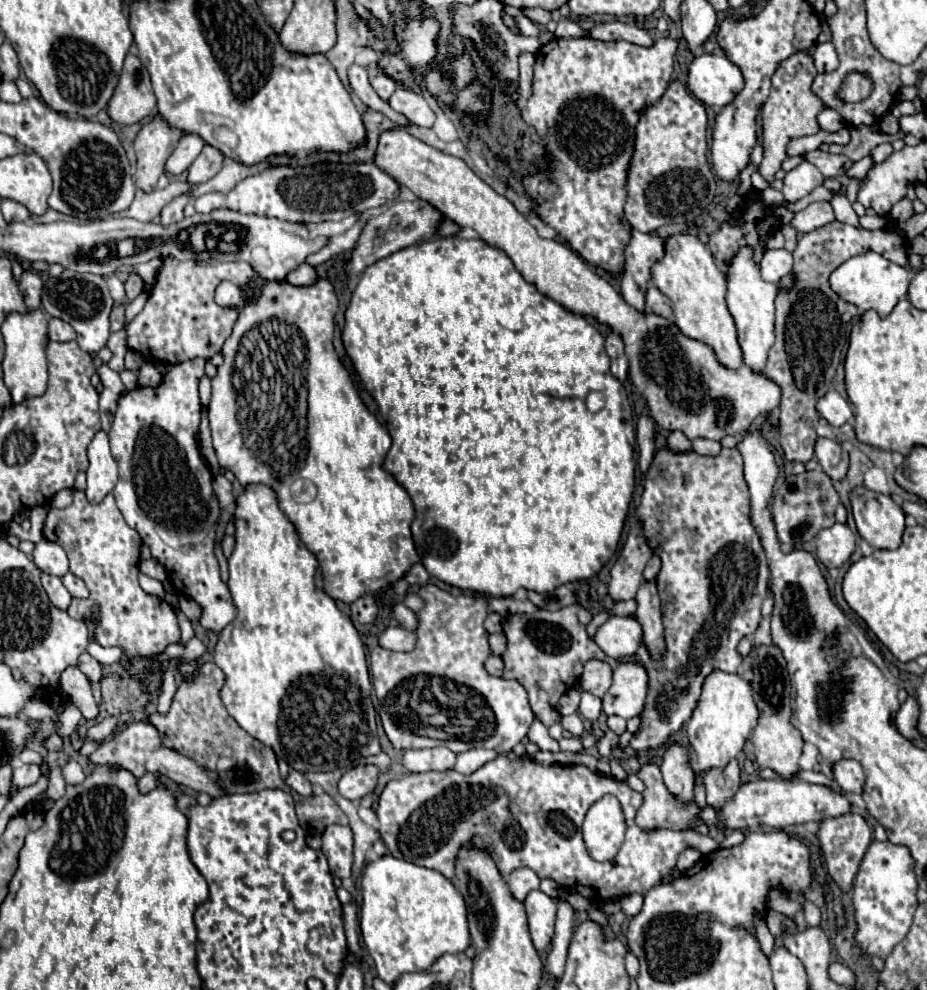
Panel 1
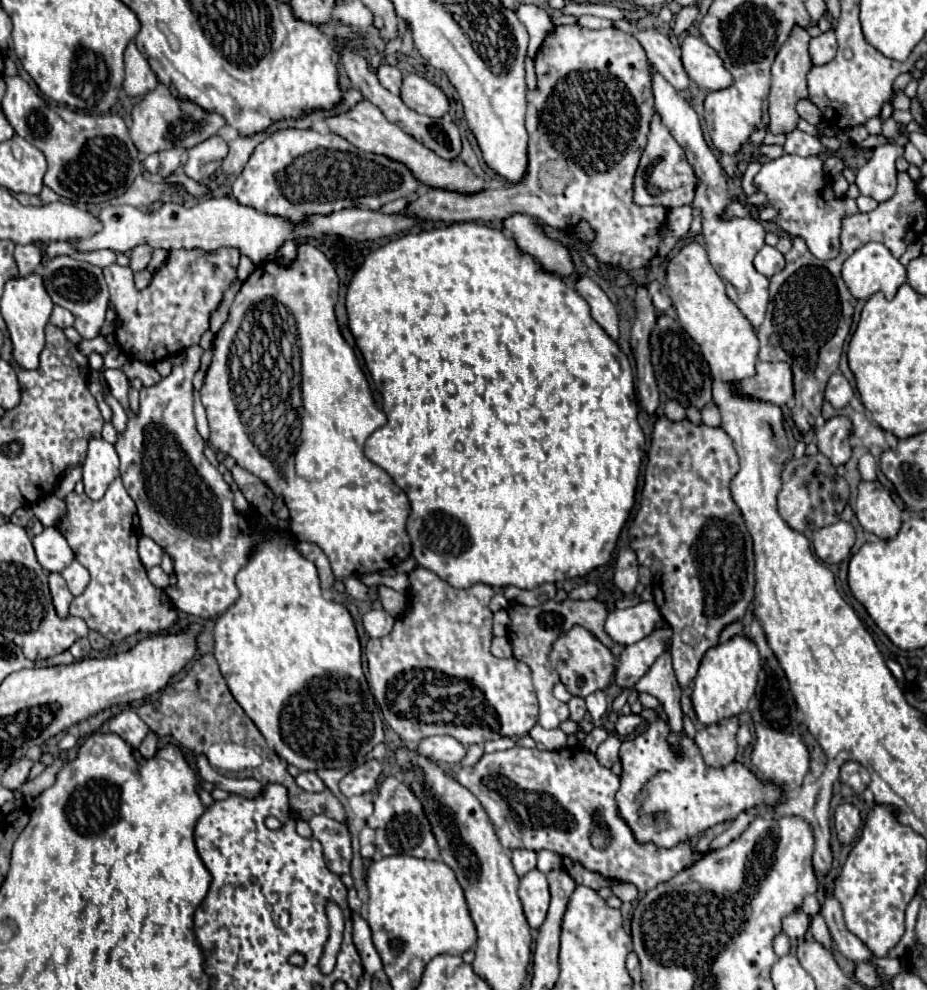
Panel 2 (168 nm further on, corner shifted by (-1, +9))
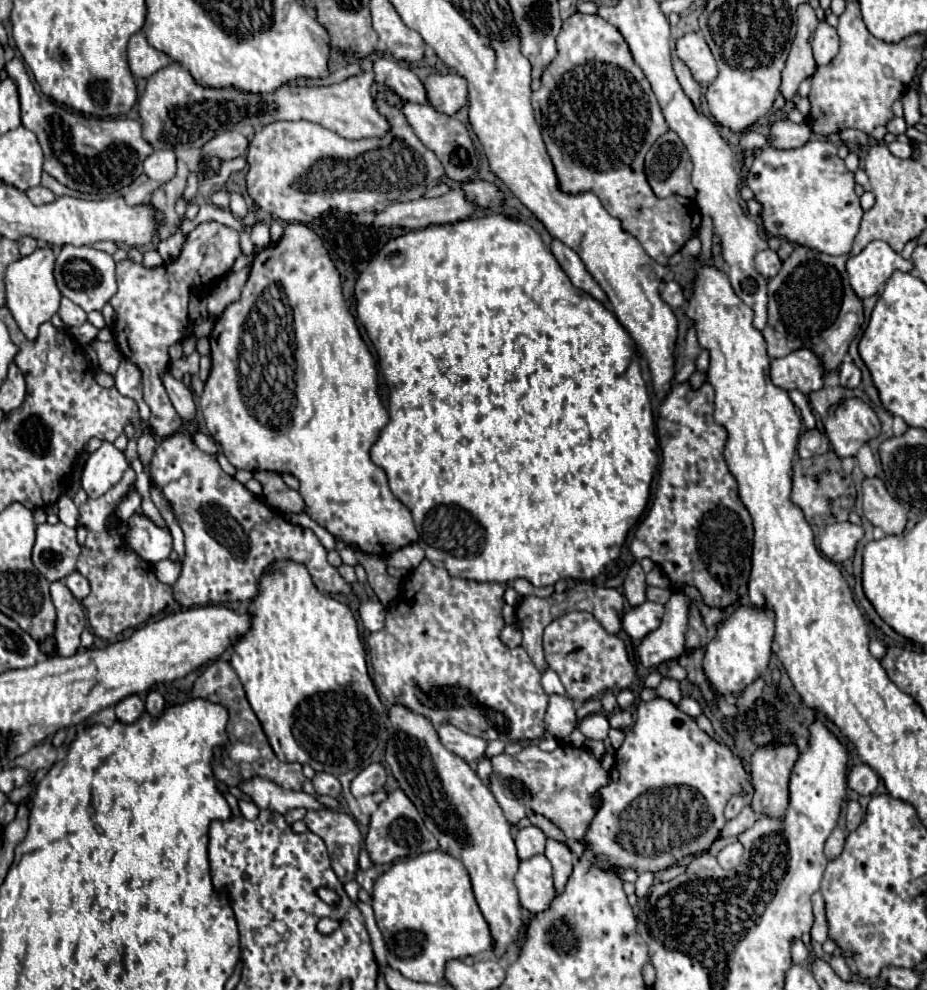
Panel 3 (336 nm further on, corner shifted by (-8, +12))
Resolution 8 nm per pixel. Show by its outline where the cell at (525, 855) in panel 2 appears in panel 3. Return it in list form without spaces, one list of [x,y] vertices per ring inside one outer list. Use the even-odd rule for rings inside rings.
[[[529,826],[529,828],[521,828],[515,844],[517,844],[517,852],[521,860],[529,860],[531,856],[543,854],[545,852],[545,834],[537,828],[537,826]]]

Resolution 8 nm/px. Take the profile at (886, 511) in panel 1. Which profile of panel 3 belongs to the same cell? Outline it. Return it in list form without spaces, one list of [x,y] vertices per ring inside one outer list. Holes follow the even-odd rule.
[[[865,478],[863,480],[863,514],[885,534],[903,534],[907,512],[905,508],[887,492],[883,480]]]

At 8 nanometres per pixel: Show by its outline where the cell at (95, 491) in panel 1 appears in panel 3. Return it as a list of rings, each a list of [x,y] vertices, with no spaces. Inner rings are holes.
[[[103,442],[101,448],[95,450],[85,462],[81,486],[89,498],[99,498],[121,480],[127,468],[129,464],[125,460],[125,454],[111,442]]]

